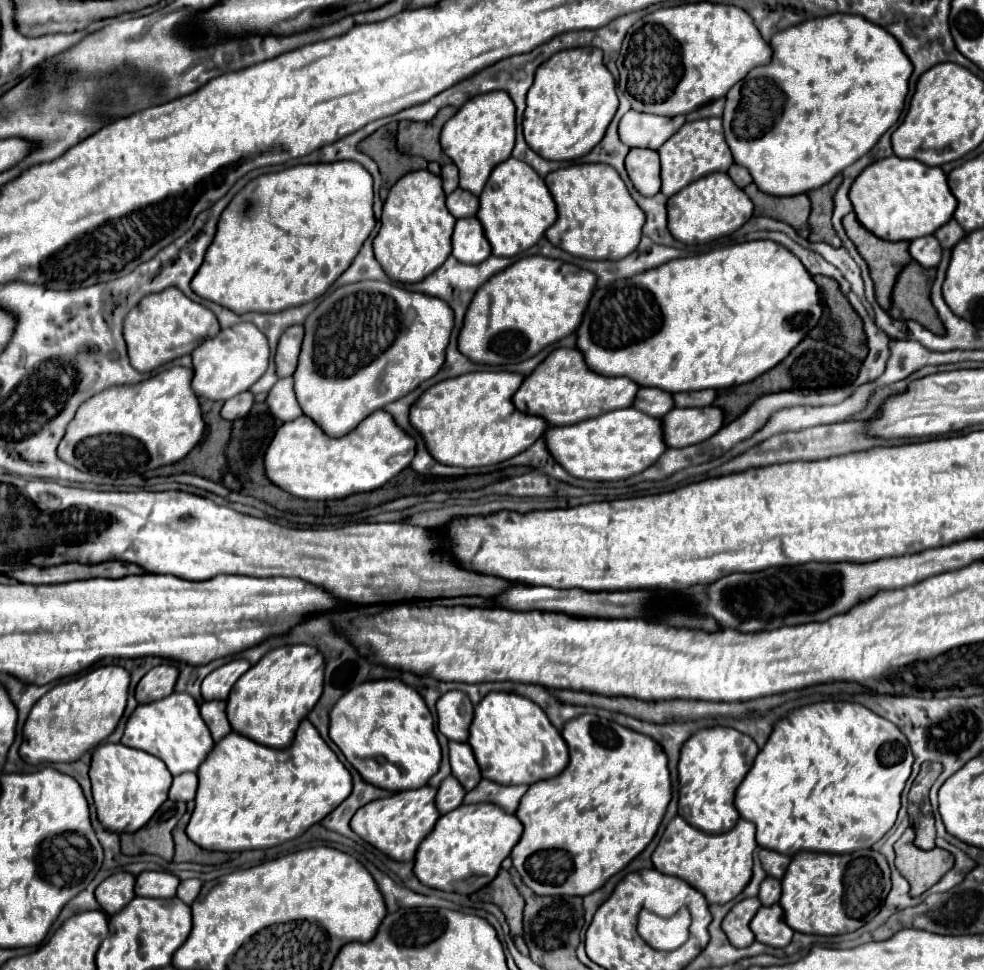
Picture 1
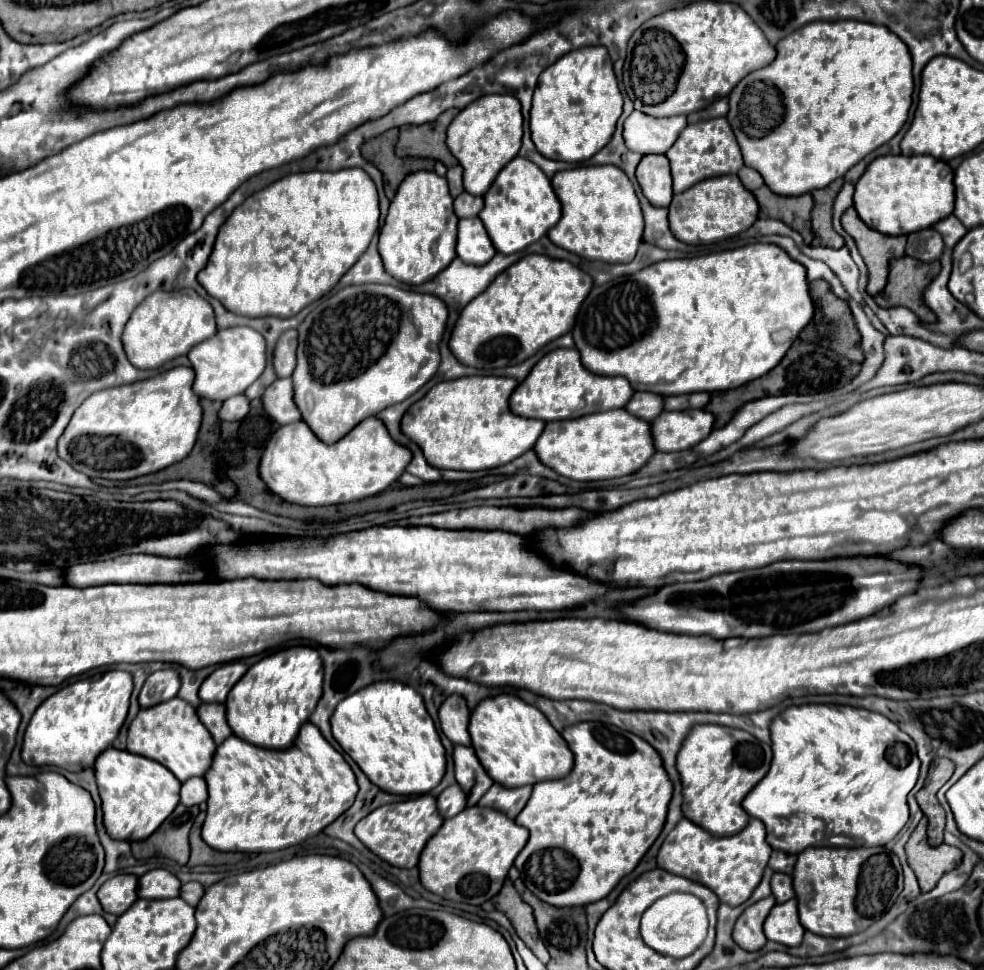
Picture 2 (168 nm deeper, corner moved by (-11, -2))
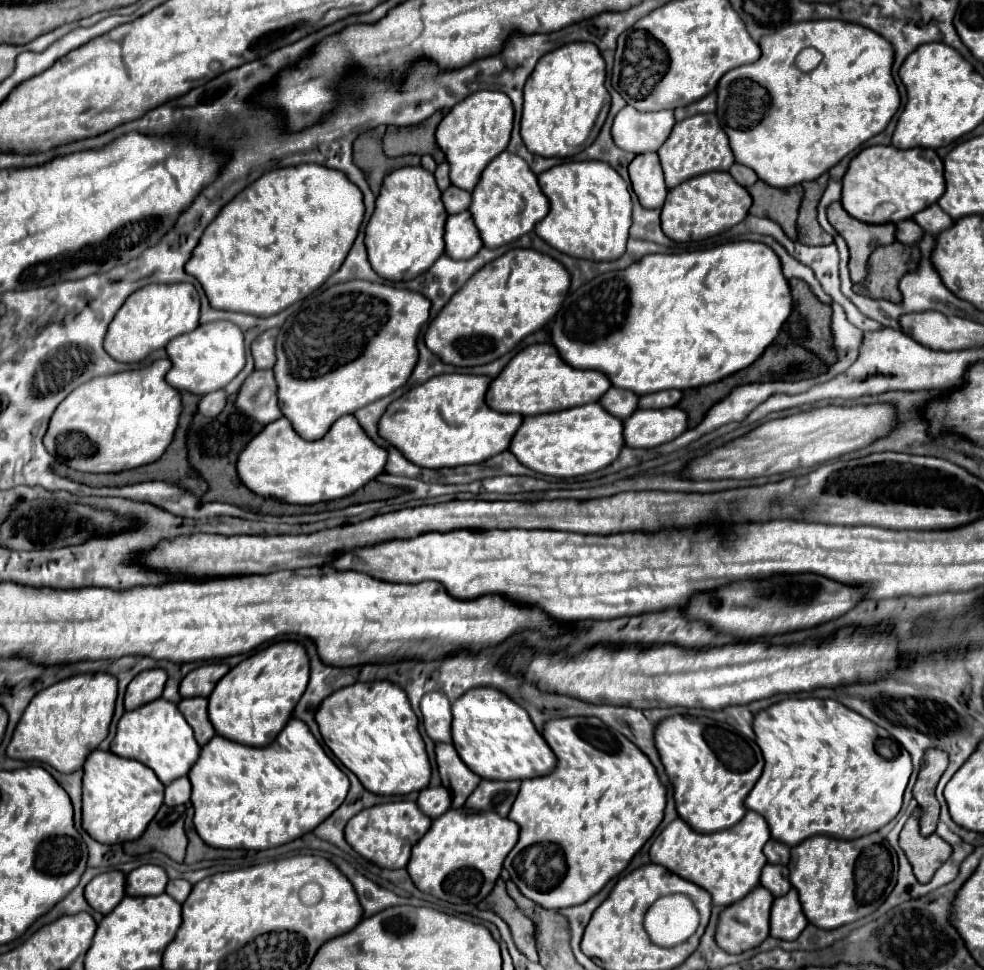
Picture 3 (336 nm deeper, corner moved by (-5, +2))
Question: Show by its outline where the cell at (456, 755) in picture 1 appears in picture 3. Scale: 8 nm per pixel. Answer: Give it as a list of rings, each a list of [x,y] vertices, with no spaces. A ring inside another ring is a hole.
[[[435,744],[435,760],[441,784],[453,794],[451,808],[461,808],[481,778],[461,762],[451,744]]]

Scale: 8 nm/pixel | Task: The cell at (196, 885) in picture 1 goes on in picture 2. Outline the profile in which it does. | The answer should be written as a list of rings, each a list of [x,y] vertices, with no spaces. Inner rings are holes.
[[[187,882],[181,886],[181,898],[185,902],[189,902],[191,906],[197,906],[199,900],[203,898],[203,894],[205,894],[205,886],[199,882]]]

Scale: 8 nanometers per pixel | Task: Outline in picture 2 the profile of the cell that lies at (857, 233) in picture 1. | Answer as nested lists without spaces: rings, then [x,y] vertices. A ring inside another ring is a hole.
[[[849,208],[841,216],[841,224],[855,238],[857,248],[869,268],[867,292],[871,296],[881,294],[887,284],[891,258],[905,256],[907,236],[885,236],[885,234],[879,234],[877,230],[871,230],[869,226],[865,226],[865,222],[857,216],[853,208]]]

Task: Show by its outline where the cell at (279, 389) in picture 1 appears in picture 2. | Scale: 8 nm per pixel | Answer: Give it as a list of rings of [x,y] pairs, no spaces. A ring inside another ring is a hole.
[[[291,378],[275,380],[263,396],[263,406],[265,406],[267,414],[271,418],[275,418],[279,424],[291,424],[291,422],[301,420],[301,412],[293,400]]]

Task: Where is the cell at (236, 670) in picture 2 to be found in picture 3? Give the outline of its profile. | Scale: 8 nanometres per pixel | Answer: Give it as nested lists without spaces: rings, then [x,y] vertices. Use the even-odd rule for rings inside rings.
[[[205,664],[195,670],[191,670],[183,680],[181,680],[181,698],[191,698],[191,696],[209,696],[213,686],[219,682],[221,676],[225,676],[229,670],[227,664]]]

